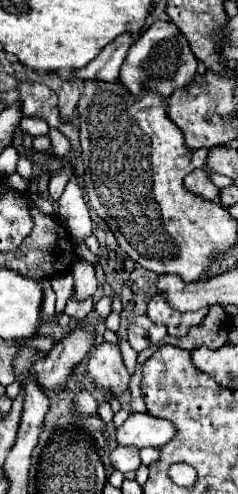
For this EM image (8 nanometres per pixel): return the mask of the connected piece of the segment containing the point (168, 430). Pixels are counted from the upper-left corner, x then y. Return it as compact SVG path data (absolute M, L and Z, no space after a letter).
M130 414L130 418L116 428L116 440L120 446L154 446L160 448L168 440L172 440L176 434L174 426L168 420L154 418L150 414Z

